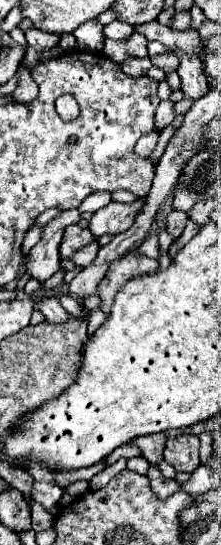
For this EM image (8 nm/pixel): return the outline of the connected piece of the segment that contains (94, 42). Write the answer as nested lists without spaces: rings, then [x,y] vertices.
[[[86,22],[84,26],[78,26],[72,34],[76,36],[80,50],[102,52],[102,48],[104,48],[104,34],[102,34],[102,24],[100,22]]]

